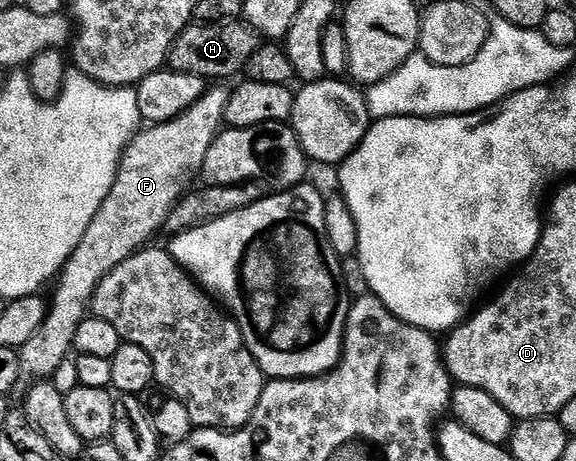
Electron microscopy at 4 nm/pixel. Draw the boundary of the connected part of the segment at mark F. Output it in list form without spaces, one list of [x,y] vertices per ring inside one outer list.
[[[209,87],[203,98],[177,120],[145,127],[124,147],[114,186],[98,214],[94,214],[94,222],[86,226],[82,242],[78,242],[74,254],[70,254],[61,268],[55,281],[56,293],[52,300],[50,296],[48,313],[38,334],[18,349],[25,377],[33,376],[31,379],[36,382],[47,381],[58,366],[69,359],[74,334],[89,315],[92,296],[102,278],[122,266],[126,258],[141,251],[151,241],[148,239],[167,225],[168,216],[175,210],[177,202],[193,187],[192,179],[203,173],[206,150],[210,150],[222,131],[228,92],[220,88],[223,87]]]

